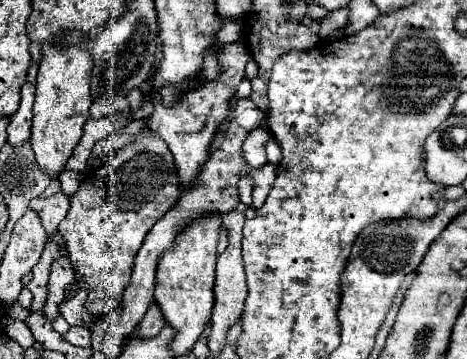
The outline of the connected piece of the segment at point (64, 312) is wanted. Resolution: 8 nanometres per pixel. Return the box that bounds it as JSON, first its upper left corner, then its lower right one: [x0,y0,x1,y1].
[59,290,89,326]

